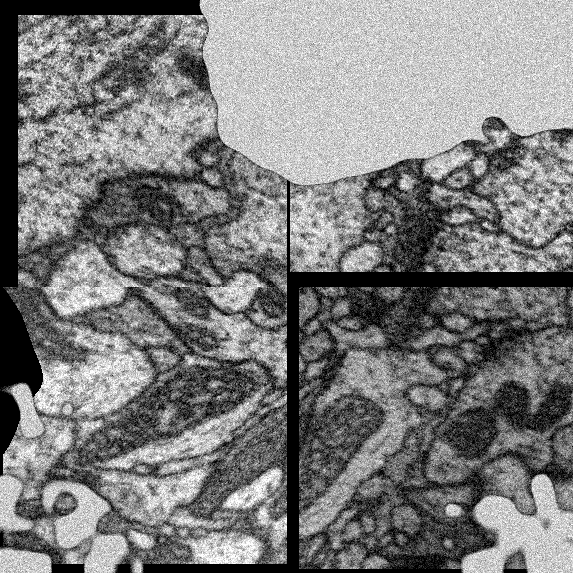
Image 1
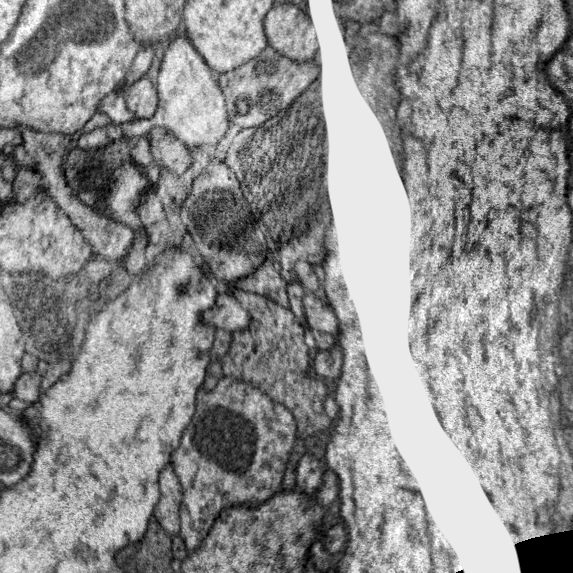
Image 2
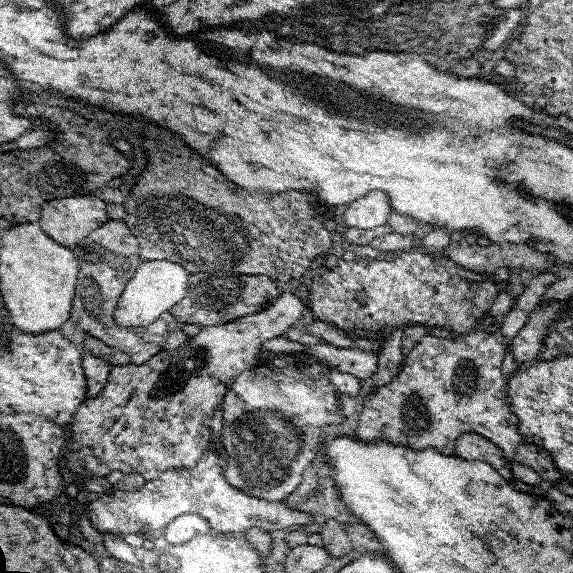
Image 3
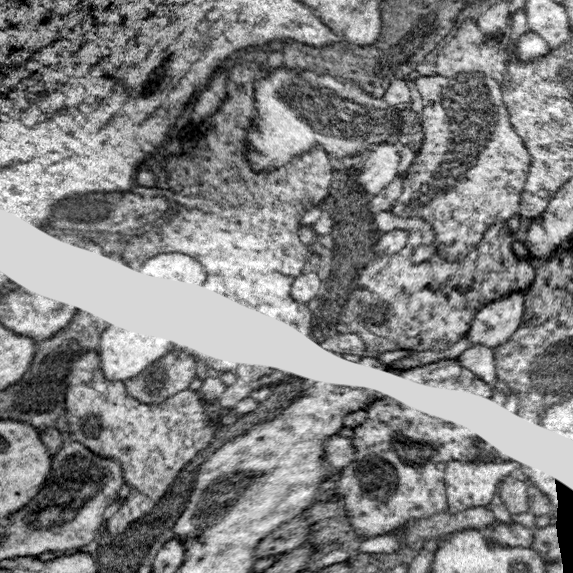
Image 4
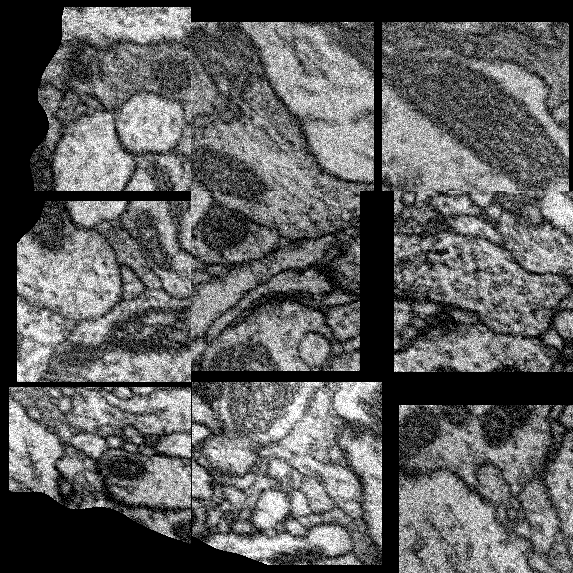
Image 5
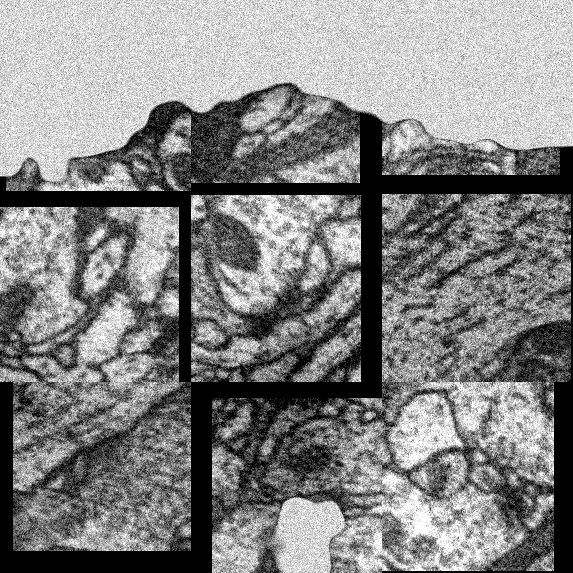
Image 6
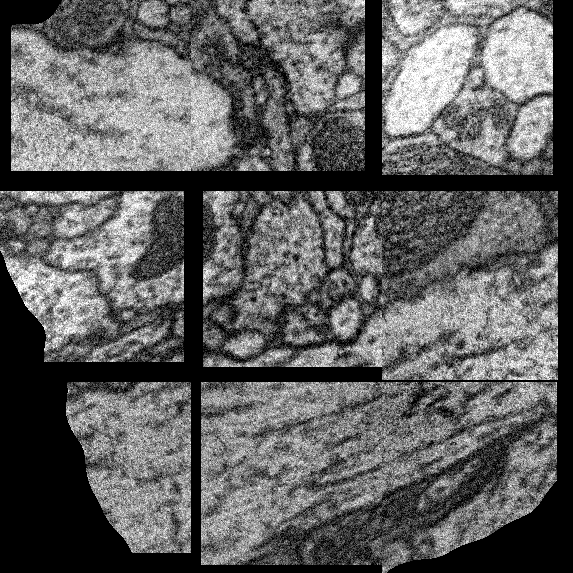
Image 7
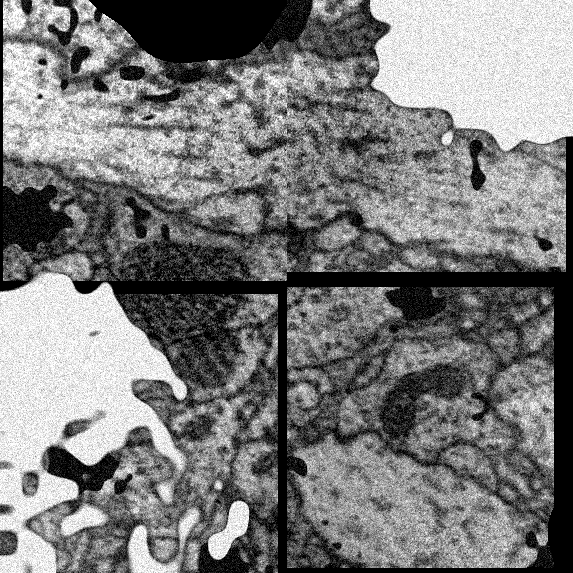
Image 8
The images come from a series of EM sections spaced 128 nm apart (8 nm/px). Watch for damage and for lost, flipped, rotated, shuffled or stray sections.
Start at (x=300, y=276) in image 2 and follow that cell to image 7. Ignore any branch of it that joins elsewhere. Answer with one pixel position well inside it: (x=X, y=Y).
(x=369, y=288)

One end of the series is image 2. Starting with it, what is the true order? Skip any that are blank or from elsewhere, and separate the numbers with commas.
2, 7, 8, 3, 5, 1, 4, 6

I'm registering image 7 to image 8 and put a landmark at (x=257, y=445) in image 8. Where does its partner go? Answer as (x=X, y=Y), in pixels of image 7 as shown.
(x=258, y=105)

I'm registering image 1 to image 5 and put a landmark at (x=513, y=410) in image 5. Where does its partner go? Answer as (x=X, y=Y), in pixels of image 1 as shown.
(x=565, y=369)

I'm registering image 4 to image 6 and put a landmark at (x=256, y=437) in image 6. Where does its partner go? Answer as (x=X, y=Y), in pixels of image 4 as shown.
(x=337, y=284)

